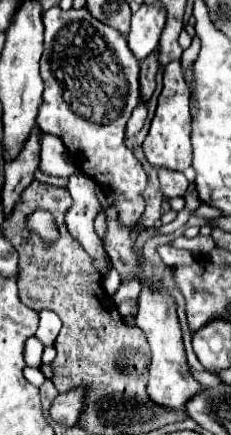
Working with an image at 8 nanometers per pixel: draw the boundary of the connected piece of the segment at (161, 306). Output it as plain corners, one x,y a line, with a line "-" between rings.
160,286
144,288
140,292
140,310
134,318
134,324
146,334
150,350
152,350
150,380
146,386
150,400
158,406
172,408
176,412
184,410
184,402
188,402
188,398
192,398
192,394
196,394
196,390
204,390
204,386
200,386
192,378
192,374
188,372
186,354
184,354
184,346
182,346
182,332
180,332
174,300

